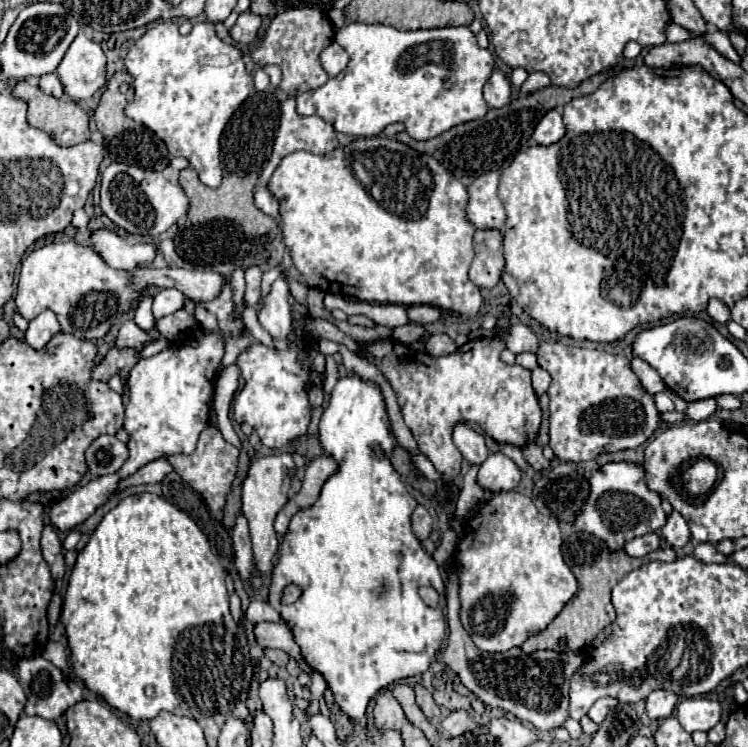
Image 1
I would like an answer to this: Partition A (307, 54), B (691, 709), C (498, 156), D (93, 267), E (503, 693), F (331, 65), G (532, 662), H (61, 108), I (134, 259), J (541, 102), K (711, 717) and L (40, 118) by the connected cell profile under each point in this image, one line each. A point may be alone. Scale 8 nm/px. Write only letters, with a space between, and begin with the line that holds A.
A
B K
C J
D
E G
F
H L
I

